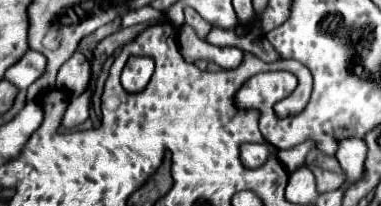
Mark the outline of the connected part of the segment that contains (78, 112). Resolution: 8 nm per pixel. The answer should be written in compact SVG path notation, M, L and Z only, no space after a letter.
M85 91L83 95L70 98L67 111L63 113L61 125L66 129L73 129L75 125L83 123L89 117L89 101L91 101L91 93Z

